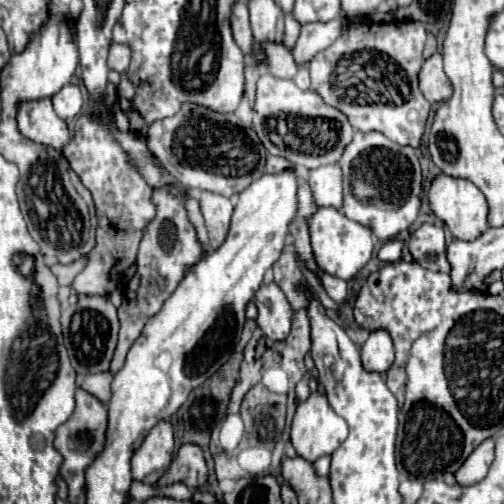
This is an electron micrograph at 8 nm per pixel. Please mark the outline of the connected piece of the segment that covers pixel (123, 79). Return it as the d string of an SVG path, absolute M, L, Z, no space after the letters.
M122 73L122 75L120 75L118 93L120 93L120 97L126 97L126 99L132 99L132 97L134 97L134 85L132 85L132 81L128 79L128 75L126 75L126 73Z

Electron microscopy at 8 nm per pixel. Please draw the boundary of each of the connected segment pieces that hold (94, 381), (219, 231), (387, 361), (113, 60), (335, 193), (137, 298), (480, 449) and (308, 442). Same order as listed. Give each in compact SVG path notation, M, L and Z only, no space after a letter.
M110 371L104 373L82 374L77 375L76 385L82 387L88 393L92 393L94 397L100 397L100 401L108 403L110 401L110 383L112 383L112 373Z
M202 191L198 201L200 201L200 211L204 215L204 223L208 229L208 245L216 249L226 239L234 207L228 197L212 193L212 191Z
M372 331L368 341L360 349L362 367L372 373L386 373L394 363L394 347L392 339L386 331Z
M112 43L110 55L108 55L108 67L122 73L128 69L128 65L130 65L130 47L120 45L120 43Z
M322 165L318 169L312 169L308 175L308 183L320 207L336 207L336 209L342 207L344 189L340 165Z
M160 187L160 189L156 189L152 201L156 201L158 213L156 213L156 219L152 221L152 225L148 225L148 229L144 231L144 239L140 243L138 261L136 261L136 273L130 279L128 289L122 299L122 305L118 309L120 339L118 339L118 347L116 347L112 365L110 365L112 373L116 373L124 365L124 357L126 357L130 345L142 333L146 321L150 317L154 317L162 309L164 301L174 293L174 289L180 283L180 279L184 277L188 265L194 265L202 255L202 243L198 241L196 227L188 219L184 199L180 195L172 195L168 189Z
M486 439L472 451L472 457L468 457L468 461L464 461L464 465L460 467L460 473L456 473L460 485L472 485L486 477L494 461L494 445L494 439Z
M310 379L310 397L302 401L292 419L292 445L296 453L308 461L316 461L322 455L334 453L334 449L346 439L348 425L346 421L330 407L326 393L318 391L318 379Z

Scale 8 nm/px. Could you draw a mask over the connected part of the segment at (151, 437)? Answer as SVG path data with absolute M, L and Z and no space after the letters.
M170 419L158 421L132 457L132 477L148 485L156 483L168 469L174 451L174 429Z

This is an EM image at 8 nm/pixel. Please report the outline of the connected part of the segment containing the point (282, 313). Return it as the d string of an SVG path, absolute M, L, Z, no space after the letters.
M276 283L262 285L254 297L254 303L258 307L256 323L264 335L272 341L284 341L290 333L294 311L280 287Z

